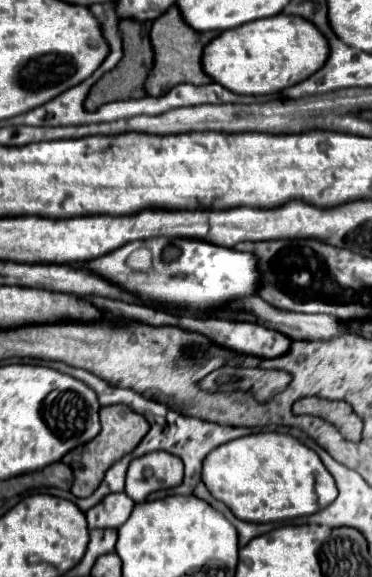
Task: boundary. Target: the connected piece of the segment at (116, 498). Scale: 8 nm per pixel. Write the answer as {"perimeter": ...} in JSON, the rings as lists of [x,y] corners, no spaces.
{"perimeter":[[[108,494],[100,504],[96,504],[94,508],[90,508],[86,512],[86,520],[88,520],[88,528],[112,528],[118,530],[130,516],[134,508],[134,502],[124,494]]]}

